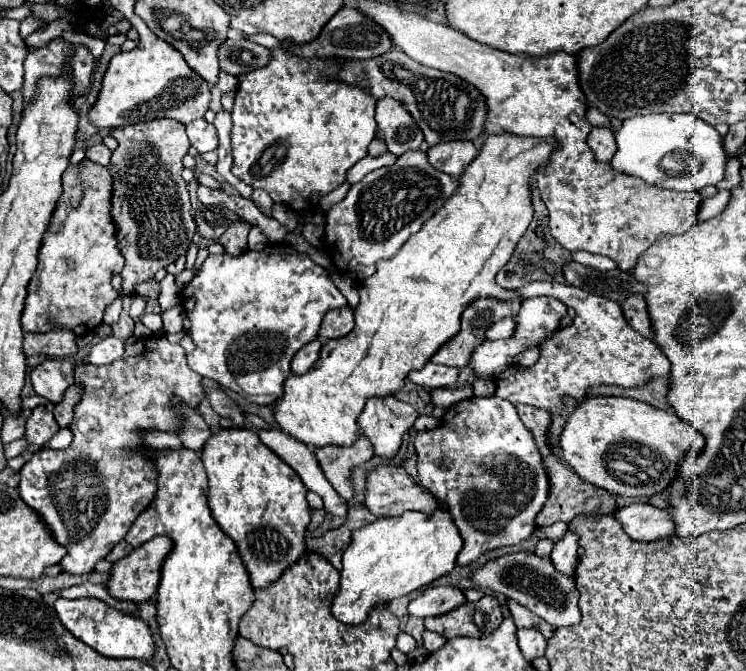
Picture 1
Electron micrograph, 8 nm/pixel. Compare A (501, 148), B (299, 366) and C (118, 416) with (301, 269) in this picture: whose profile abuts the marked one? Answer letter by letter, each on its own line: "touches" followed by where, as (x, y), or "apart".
A: touches (283, 387)
B: touches (296, 353)
C: touches (192, 368)

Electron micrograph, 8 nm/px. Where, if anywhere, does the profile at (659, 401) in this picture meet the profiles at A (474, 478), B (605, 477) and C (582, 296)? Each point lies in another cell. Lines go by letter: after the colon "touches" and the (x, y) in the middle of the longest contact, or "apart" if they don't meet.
A: apart
B: touches (648, 403)
C: touches (648, 381)

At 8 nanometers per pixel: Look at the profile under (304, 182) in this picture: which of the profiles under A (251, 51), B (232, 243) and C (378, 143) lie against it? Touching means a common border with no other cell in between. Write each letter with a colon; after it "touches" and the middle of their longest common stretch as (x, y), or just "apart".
A: touches (257, 68)
B: apart
C: touches (370, 142)

